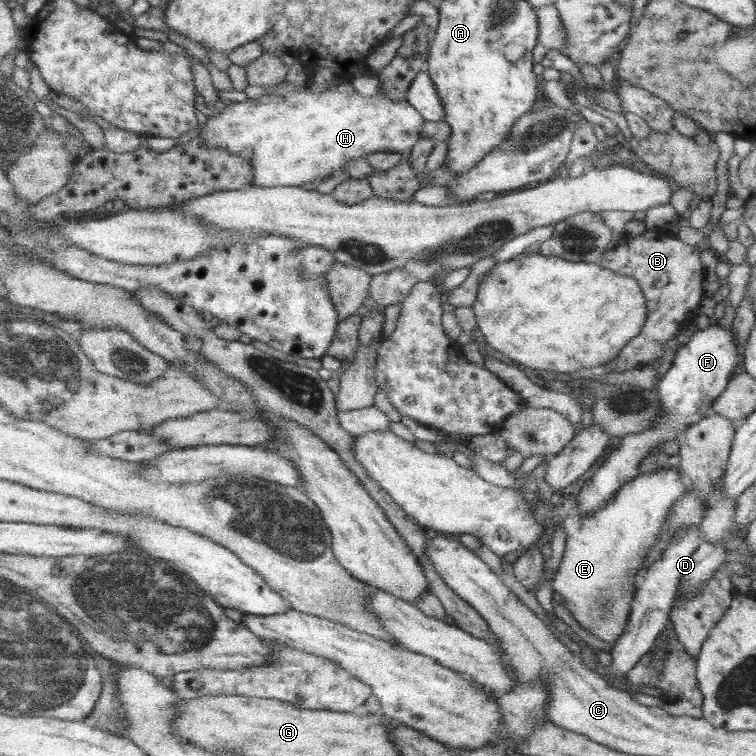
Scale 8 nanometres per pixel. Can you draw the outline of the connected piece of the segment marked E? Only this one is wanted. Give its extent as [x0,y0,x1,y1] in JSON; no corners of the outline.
[553,467,688,646]

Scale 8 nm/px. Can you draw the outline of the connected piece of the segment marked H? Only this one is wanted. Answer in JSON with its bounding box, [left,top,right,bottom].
[199,86,427,187]

